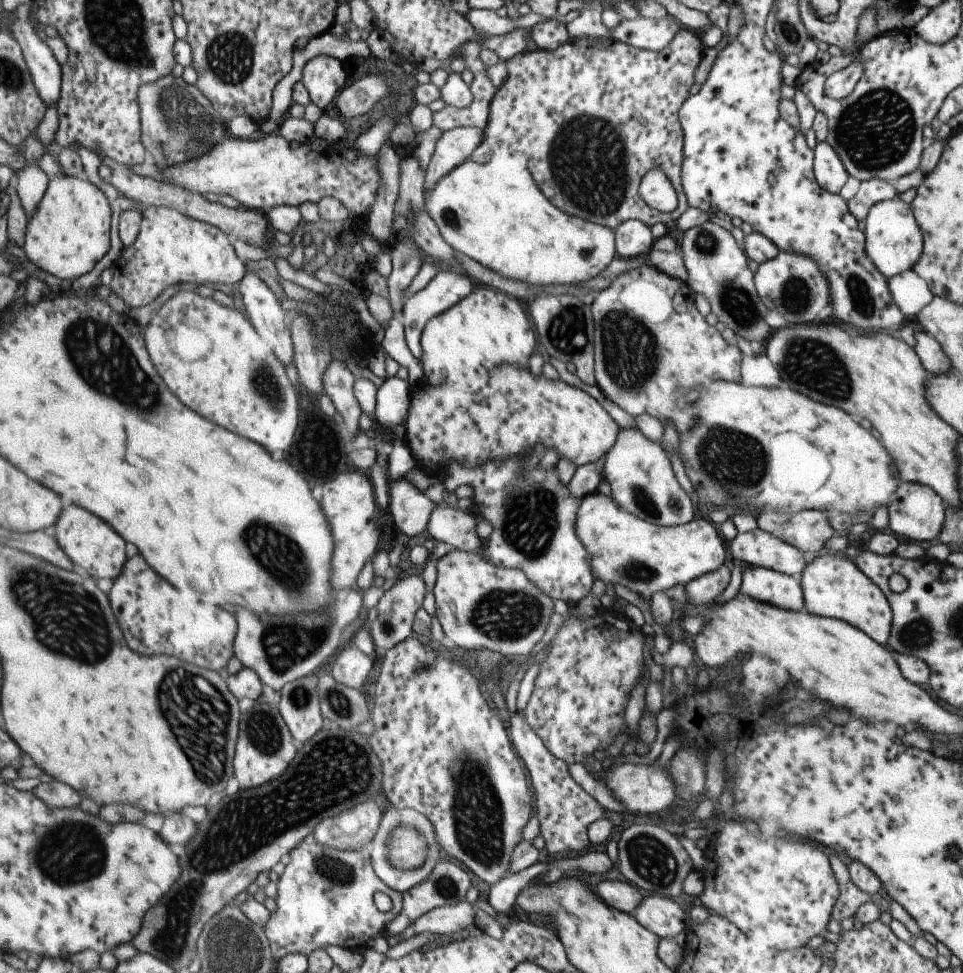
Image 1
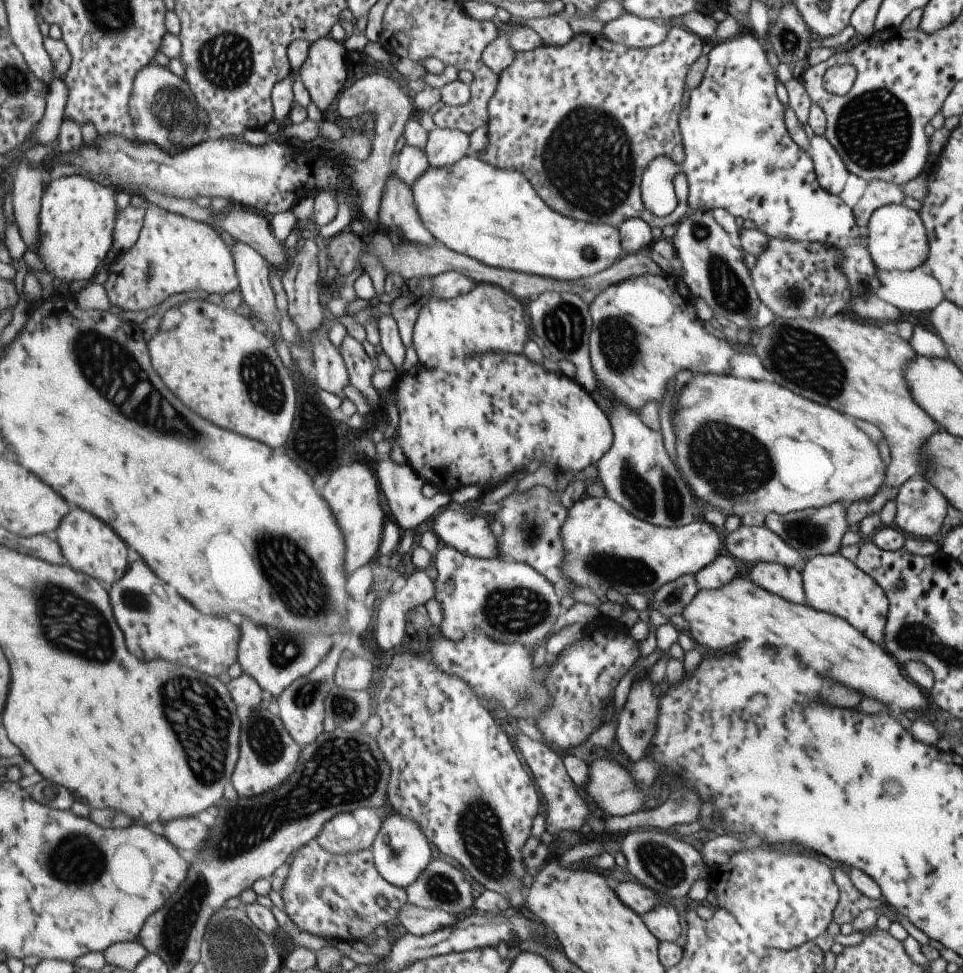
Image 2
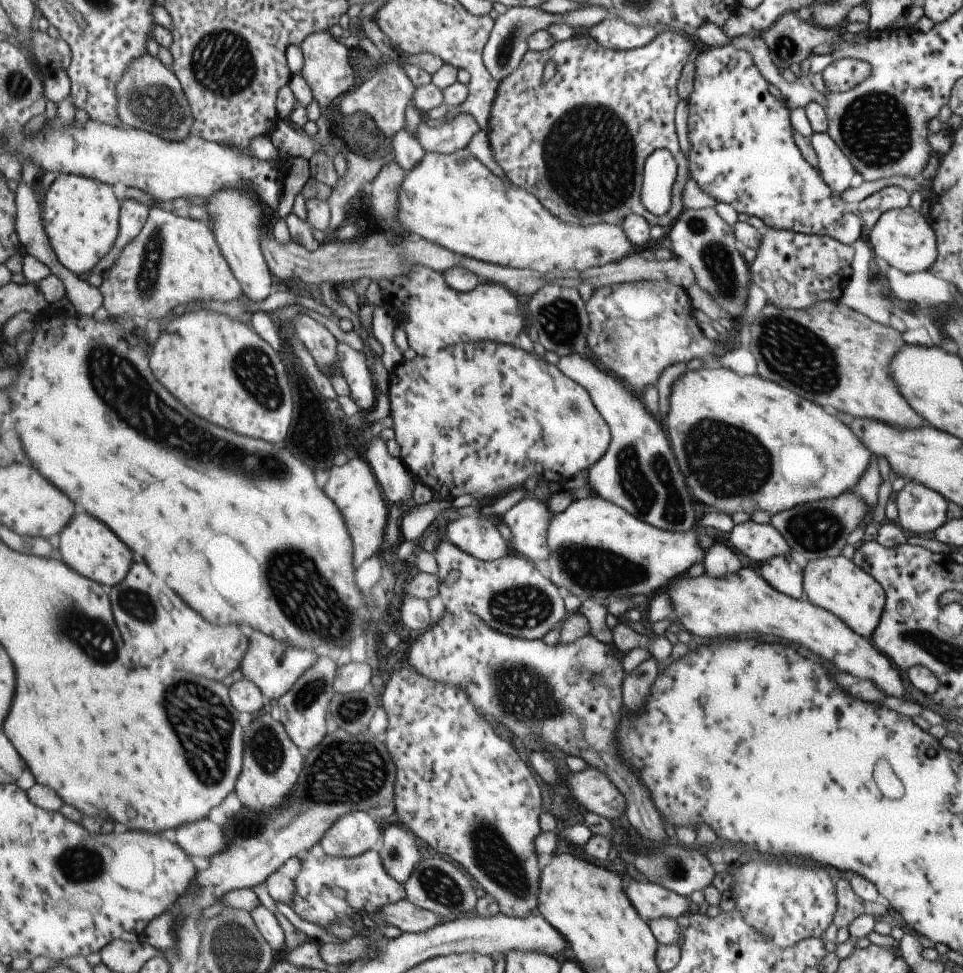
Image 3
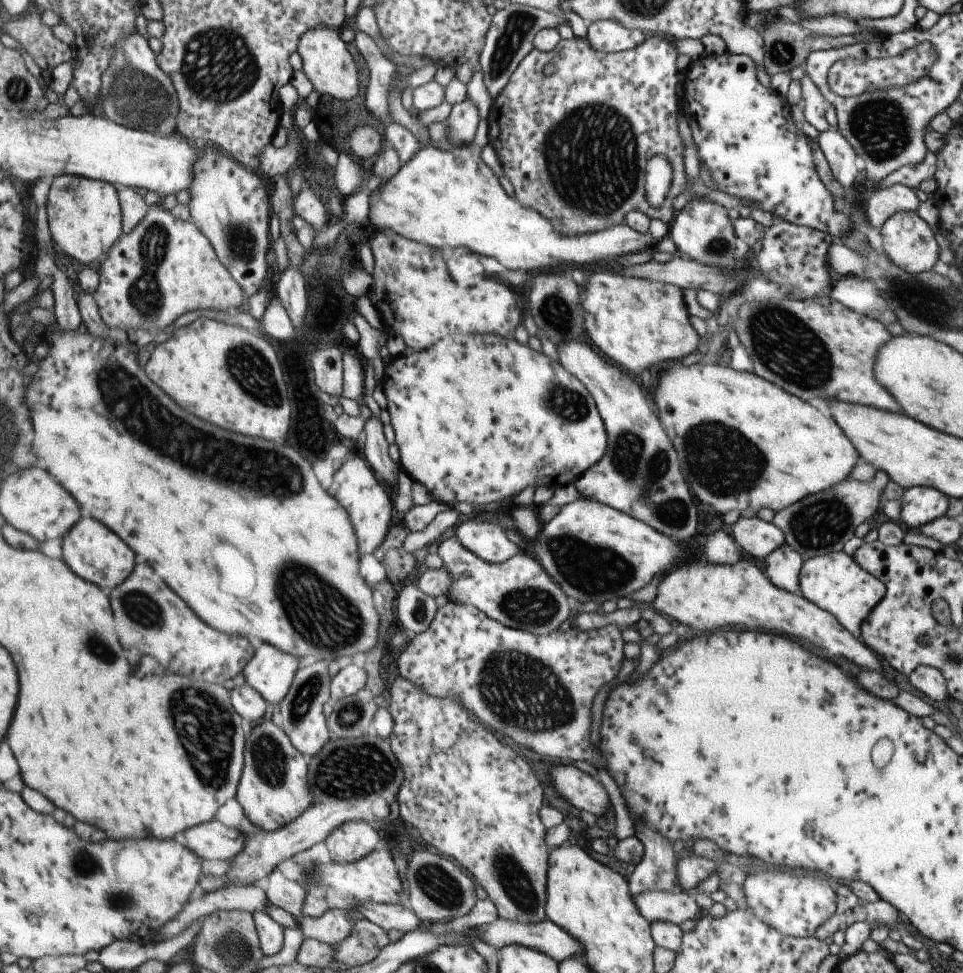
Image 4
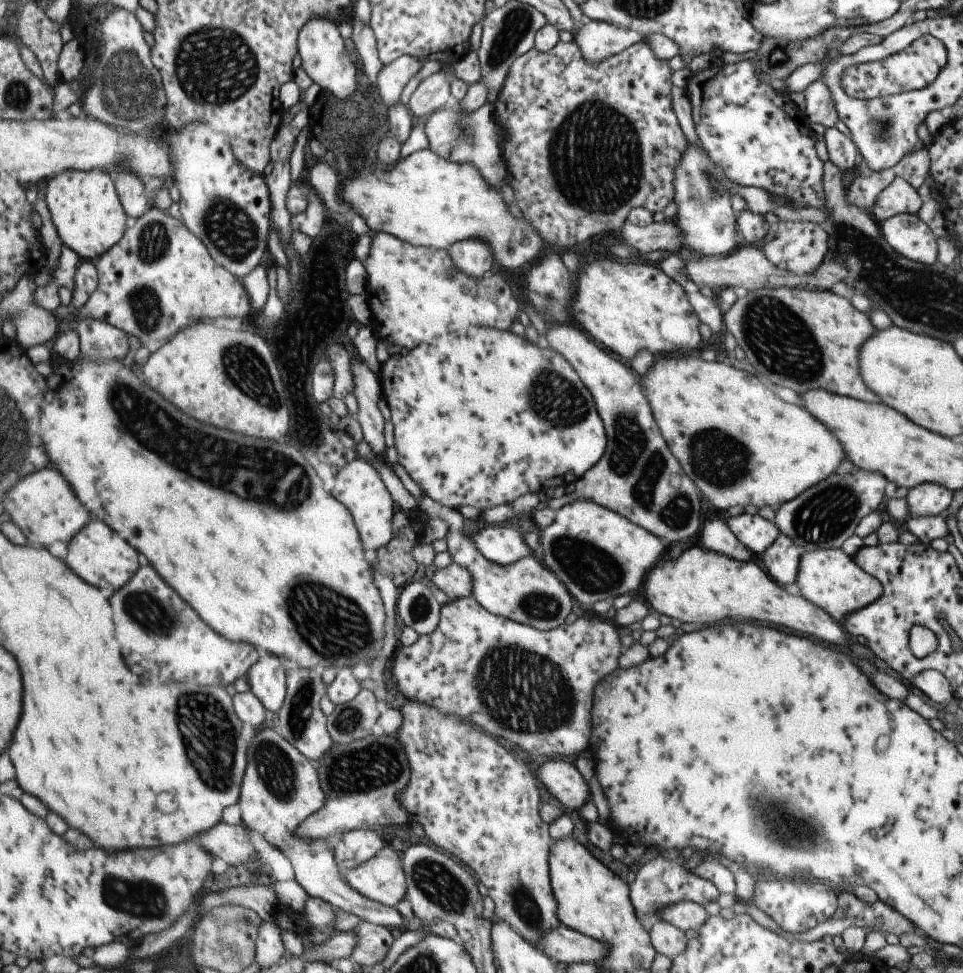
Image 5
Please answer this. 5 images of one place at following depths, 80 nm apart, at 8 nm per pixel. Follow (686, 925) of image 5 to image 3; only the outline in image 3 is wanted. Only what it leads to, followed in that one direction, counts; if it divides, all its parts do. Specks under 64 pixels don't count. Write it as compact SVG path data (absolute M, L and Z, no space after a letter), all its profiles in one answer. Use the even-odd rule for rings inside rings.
M635 882L624 889L631 906L644 920L659 917L675 920L689 910L689 898L651 882Z

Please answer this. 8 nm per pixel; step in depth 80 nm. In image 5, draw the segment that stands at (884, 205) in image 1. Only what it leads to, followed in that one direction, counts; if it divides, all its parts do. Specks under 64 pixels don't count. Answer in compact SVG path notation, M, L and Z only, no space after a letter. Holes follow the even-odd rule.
M916 214L890 216L879 227L885 242L901 257L924 265L936 261L936 237Z

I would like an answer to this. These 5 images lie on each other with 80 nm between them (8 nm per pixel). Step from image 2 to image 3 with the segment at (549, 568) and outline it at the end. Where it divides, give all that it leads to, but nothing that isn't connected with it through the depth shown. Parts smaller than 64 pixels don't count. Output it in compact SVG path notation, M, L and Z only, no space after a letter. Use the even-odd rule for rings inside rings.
M524 496L501 516L511 531L511 539L507 541L511 554L527 557L531 562L546 561L545 535L549 519L553 516L546 502L547 498Z

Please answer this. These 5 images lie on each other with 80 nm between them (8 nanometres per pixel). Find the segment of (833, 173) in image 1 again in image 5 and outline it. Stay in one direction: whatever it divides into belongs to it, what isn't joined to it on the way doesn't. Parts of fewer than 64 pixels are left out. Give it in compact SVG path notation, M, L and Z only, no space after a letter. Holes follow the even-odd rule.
M827 127L824 130L824 143L828 160L837 166L844 177L851 177L855 168L855 156L857 156L854 142L835 127Z

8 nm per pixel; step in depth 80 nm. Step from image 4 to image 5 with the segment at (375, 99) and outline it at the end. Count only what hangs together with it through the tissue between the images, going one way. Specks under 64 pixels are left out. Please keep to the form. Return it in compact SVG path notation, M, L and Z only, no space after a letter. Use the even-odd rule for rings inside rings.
M354 16L351 19L351 28L352 33L350 38L359 53L364 74L368 76L368 80L372 83L374 89L376 89L376 74L382 64L378 59L373 31L368 24L354 19Z

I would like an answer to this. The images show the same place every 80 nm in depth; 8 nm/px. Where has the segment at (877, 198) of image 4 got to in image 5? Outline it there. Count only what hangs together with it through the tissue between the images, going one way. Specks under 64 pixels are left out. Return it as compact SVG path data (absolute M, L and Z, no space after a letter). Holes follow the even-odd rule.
M895 177L889 186L886 186L875 199L873 208L870 211L871 217L877 225L886 218L896 214L915 215L921 208L923 201L920 193L902 178Z

